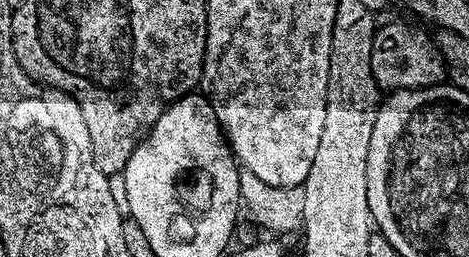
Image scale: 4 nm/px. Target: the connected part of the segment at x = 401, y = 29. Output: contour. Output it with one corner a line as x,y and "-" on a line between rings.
387,24
376,27
371,51
371,69
375,83
383,90
430,88
445,76
445,61
439,45
411,24

